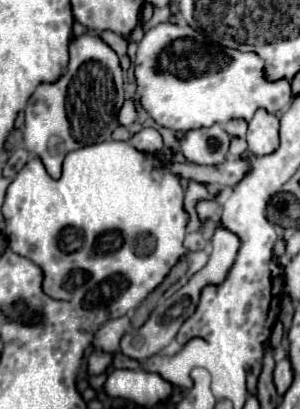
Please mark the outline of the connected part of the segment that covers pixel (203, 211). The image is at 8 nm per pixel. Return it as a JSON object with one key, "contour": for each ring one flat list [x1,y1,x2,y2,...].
{"contour":[[211,198,211,200,207,200,207,202,199,202,199,204,197,204,197,212,199,212,199,216,201,216,203,220,213,218,213,216,217,214,217,208,219,208,219,204,217,204,217,200,215,200,215,198]]}

